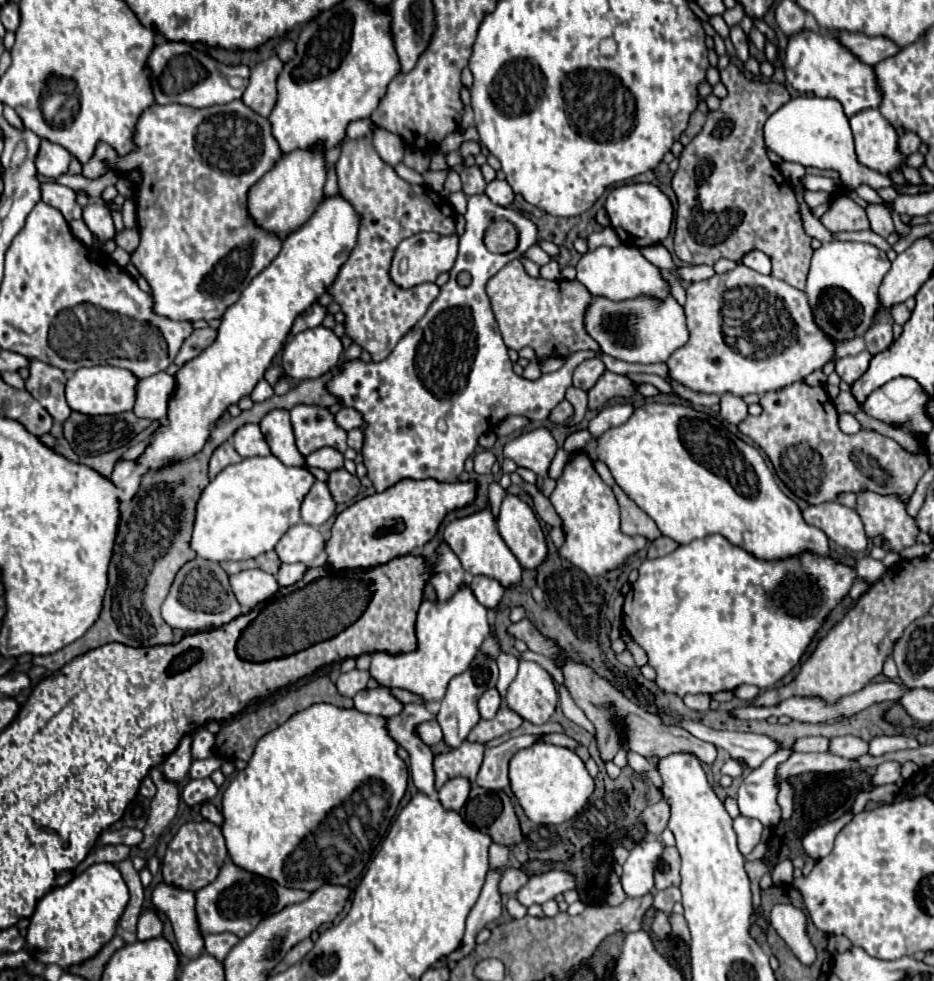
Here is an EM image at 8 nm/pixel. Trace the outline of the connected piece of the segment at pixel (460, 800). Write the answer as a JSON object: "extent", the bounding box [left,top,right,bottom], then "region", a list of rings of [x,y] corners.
{"extent":[438,776,470,810],"region":[[[458,776],[458,778],[450,778],[440,790],[438,790],[438,798],[440,802],[450,808],[450,810],[460,810],[464,806],[464,802],[468,800],[470,794],[470,780]]]}

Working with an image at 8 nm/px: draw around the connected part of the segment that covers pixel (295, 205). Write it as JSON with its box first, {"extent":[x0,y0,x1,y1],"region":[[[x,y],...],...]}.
{"extent":[248,144,326,236],"region":[[[322,144],[318,148],[296,148],[286,154],[256,186],[250,190],[248,210],[252,218],[270,232],[278,236],[288,236],[296,228],[300,228],[316,210],[320,200],[324,198],[326,184],[326,152]]]}

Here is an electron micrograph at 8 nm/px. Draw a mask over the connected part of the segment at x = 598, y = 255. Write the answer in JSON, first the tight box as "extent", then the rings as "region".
{"extent":[576,244,670,300],"region":[[[620,244],[616,248],[600,246],[594,252],[582,254],[576,270],[578,270],[576,280],[582,286],[586,286],[592,296],[606,296],[610,300],[628,300],[628,298],[636,298],[638,294],[664,298],[670,292],[668,284],[660,278],[658,268],[650,264],[638,248],[626,246],[626,244]]]}

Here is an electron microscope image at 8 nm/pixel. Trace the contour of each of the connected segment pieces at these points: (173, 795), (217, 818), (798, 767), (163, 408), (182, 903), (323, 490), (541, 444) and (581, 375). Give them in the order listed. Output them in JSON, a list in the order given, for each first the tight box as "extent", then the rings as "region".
[{"extent":[138,768,180,850],"region":[[[152,768],[150,776],[152,776],[152,782],[156,784],[156,796],[152,798],[150,816],[148,816],[148,822],[144,828],[144,840],[138,846],[140,850],[148,850],[156,842],[156,838],[162,834],[162,830],[176,816],[178,802],[180,802],[178,784],[170,784],[170,780],[162,780],[160,768]]]},{"extent":[200,804,224,826],"region":[[[202,804],[202,810],[200,810],[200,814],[204,816],[204,820],[210,820],[212,824],[218,824],[218,826],[222,826],[224,824],[224,816],[222,816],[222,812],[214,806],[214,804]]]},{"extent":[776,752,856,780],"region":[[[794,752],[784,764],[778,766],[776,776],[780,780],[786,780],[788,776],[796,776],[802,772],[822,772],[822,774],[830,774],[830,772],[846,772],[852,770],[856,760],[848,760],[836,754],[802,754],[802,752]]]},{"extent":[134,372,178,420],"region":[[[158,372],[146,380],[140,380],[136,390],[136,406],[134,414],[138,418],[150,420],[166,420],[168,418],[168,400],[176,392],[178,382],[176,376],[168,372]]]},{"extent":[152,880,204,958],"region":[[[162,880],[152,890],[152,904],[170,918],[180,954],[186,958],[196,958],[202,952],[204,940],[196,922],[194,892],[166,884]]]},{"extent":[302,482,336,526],"region":[[[314,482],[308,496],[302,502],[302,522],[310,526],[324,524],[336,510],[336,502],[326,482]]]},{"extent":[504,428,558,480],"region":[[[536,428],[524,432],[504,446],[504,456],[512,458],[518,466],[530,468],[538,474],[540,480],[546,478],[548,466],[558,450],[558,444],[548,428]]]},{"extent":[574,358,604,392],"region":[[[592,358],[592,360],[584,360],[582,364],[576,366],[574,370],[574,386],[576,388],[582,388],[584,392],[588,392],[596,382],[598,378],[604,374],[604,364],[598,360],[598,358]]]}]

